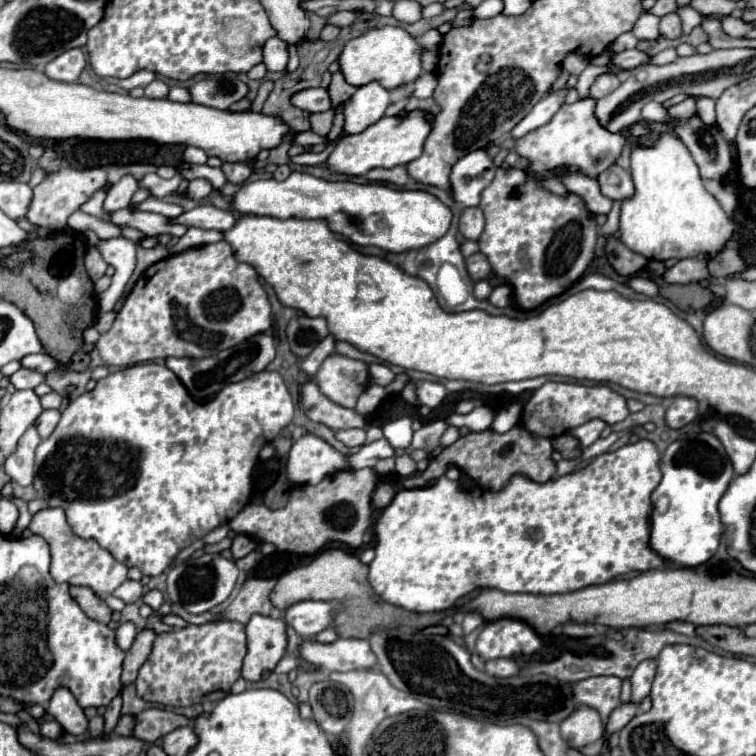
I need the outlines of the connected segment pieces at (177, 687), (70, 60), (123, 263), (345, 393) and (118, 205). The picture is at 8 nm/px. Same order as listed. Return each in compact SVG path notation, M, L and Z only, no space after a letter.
M212 621L204 625L188 625L160 633L146 663L140 667L136 689L144 701L180 707L196 703L218 703L230 693L232 683L240 677L242 659L246 655L246 631L236 621Z
M70 49L70 51L64 51L60 57L56 57L54 61L50 61L44 73L54 81L72 83L78 79L84 67L86 67L86 57L82 49Z
M86 231L84 233L86 239L88 239L88 245L98 249L102 259L114 267L114 275L112 275L112 283L110 287L106 289L106 297L108 301L100 301L98 303L98 311L100 313L106 313L106 311L112 311L116 301L122 297L124 293L124 287L128 283L128 279L132 277L134 273L134 267L136 267L136 245L132 241L128 241L126 237L112 237L112 239L98 239L96 233L92 231Z
M330 355L322 367L318 369L316 377L320 391L334 403L354 409L358 397L366 389L368 379L368 365L344 355Z
M124 175L120 177L112 189L108 191L106 195L106 201L104 201L104 209L106 211L118 211L118 209L124 209L130 205L130 199L134 195L134 191L138 189L138 179L134 179L134 175Z

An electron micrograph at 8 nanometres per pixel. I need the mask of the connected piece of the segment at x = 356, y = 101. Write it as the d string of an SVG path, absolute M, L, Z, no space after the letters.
M378 81L360 85L356 93L346 101L344 133L346 135L362 133L366 127L384 117L388 105L390 105L388 89L384 89Z

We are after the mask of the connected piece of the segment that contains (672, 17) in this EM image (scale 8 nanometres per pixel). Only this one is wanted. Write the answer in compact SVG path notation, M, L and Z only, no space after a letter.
M668 13L660 19L660 37L678 39L682 35L682 23L676 13Z

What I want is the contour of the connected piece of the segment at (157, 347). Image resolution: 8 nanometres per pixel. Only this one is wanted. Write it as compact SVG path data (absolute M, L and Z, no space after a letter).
M218 241L200 249L170 255L146 269L146 273L136 281L132 293L126 297L110 331L98 337L96 347L106 365L116 365L122 369L166 357L202 359L230 349L258 333L268 333L272 323L270 301L258 283L258 273L250 265L236 261L226 241Z

